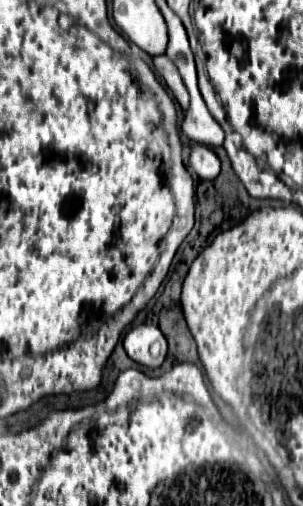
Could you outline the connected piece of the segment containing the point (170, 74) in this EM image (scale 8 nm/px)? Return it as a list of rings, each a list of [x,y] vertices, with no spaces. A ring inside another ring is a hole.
[[[164,54],[154,56],[152,62],[154,62],[154,70],[156,70],[158,76],[164,80],[166,88],[172,92],[172,96],[174,96],[176,102],[182,106],[182,110],[186,110],[186,108],[188,108],[188,92],[186,92],[186,86],[182,84],[182,78],[180,78],[176,66],[174,66]]]

